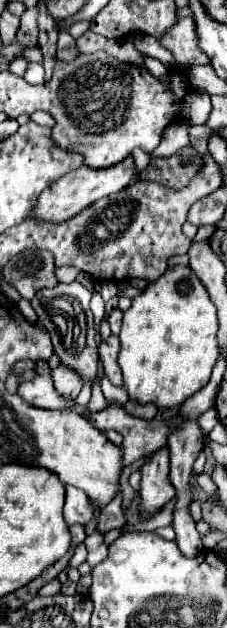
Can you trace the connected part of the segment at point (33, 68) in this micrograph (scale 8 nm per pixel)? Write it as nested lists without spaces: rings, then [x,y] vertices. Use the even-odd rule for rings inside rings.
[[[30,62],[24,76],[26,76],[26,80],[28,80],[28,83],[30,84],[43,84],[45,82],[45,70],[43,64],[40,62]]]

